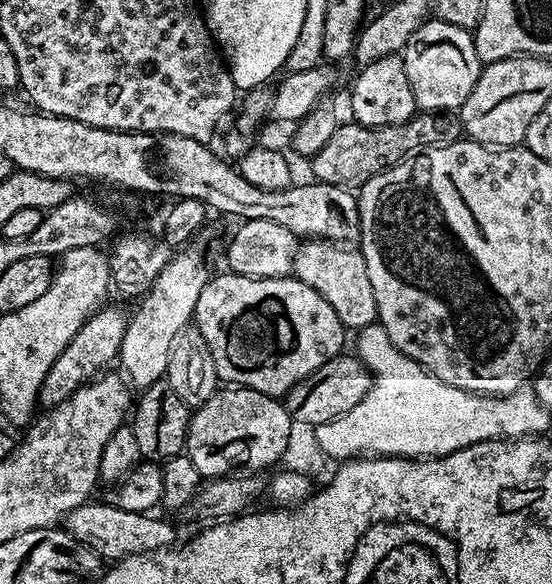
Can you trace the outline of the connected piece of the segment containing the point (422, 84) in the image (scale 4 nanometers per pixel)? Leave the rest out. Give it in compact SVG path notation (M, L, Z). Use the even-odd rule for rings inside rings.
M426 20L410 36L402 51L406 80L414 92L417 107L424 112L456 112L470 96L478 80L482 63L476 51L476 39L469 31L435 20Z

